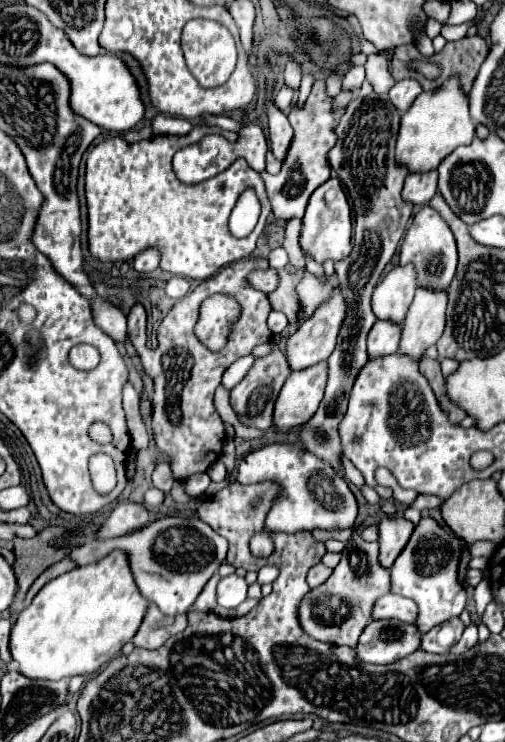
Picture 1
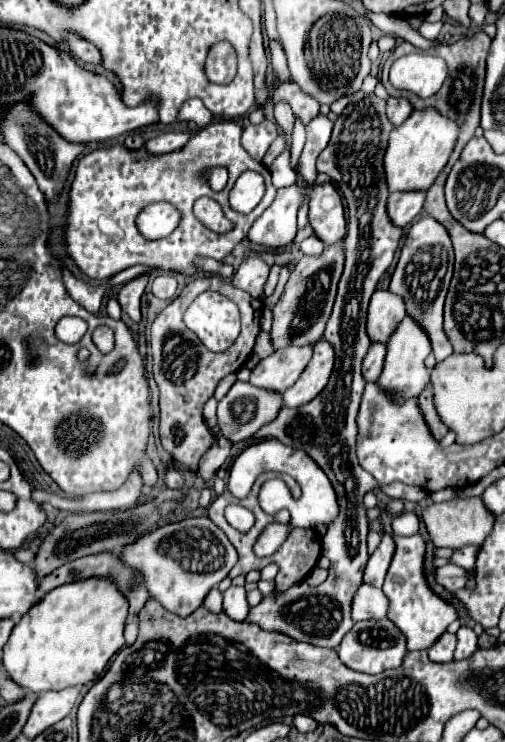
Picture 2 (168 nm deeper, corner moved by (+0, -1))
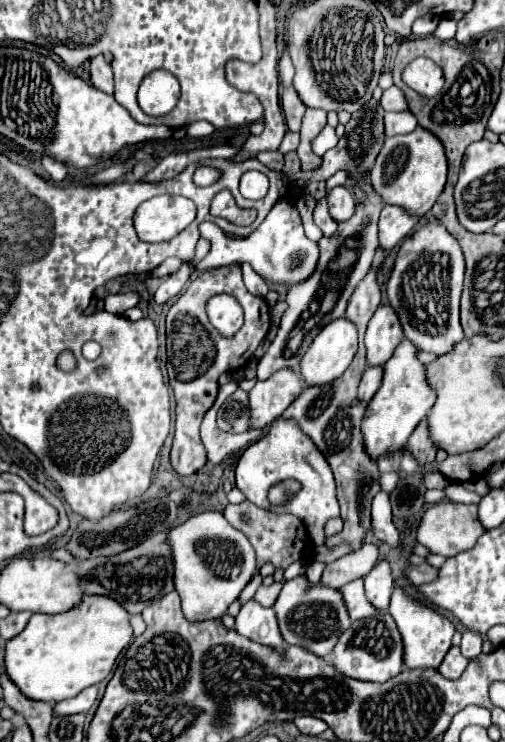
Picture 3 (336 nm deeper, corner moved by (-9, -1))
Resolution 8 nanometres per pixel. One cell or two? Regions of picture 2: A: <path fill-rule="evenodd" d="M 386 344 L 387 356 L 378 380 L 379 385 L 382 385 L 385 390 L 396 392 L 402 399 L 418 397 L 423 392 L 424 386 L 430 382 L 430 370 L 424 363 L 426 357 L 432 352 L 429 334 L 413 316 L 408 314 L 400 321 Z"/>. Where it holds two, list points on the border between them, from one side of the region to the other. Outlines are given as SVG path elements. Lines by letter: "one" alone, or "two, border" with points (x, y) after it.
A: one

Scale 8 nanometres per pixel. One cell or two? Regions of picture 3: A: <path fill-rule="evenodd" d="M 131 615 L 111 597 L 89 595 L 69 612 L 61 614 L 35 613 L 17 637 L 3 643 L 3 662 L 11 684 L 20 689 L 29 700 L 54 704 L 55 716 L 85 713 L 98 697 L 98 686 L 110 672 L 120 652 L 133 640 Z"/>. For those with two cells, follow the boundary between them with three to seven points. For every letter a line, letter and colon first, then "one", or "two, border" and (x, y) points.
A: two, border (96, 685), (91, 684), (74, 696), (54, 704)

